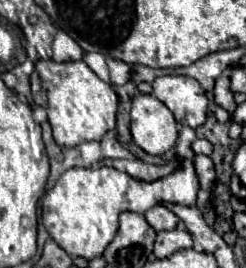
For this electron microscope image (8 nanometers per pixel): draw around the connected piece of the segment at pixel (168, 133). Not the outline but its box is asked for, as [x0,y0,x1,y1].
[130,93,178,155]

